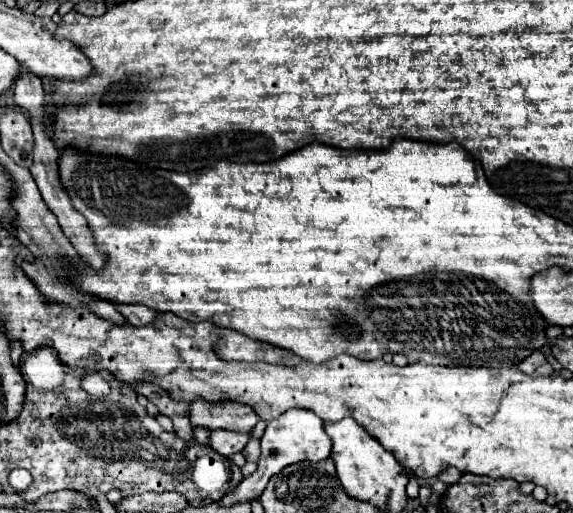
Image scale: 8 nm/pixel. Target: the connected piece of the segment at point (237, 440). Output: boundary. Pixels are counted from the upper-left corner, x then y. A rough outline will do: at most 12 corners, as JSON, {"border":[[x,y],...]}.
{"border":[[211,431],[209,445],[223,457],[243,451],[247,433]]}

